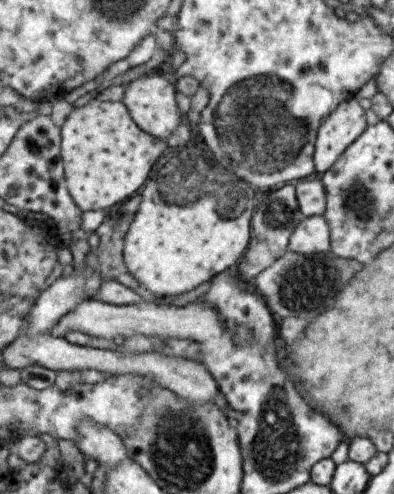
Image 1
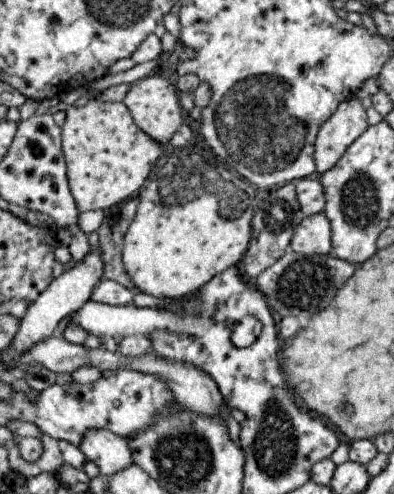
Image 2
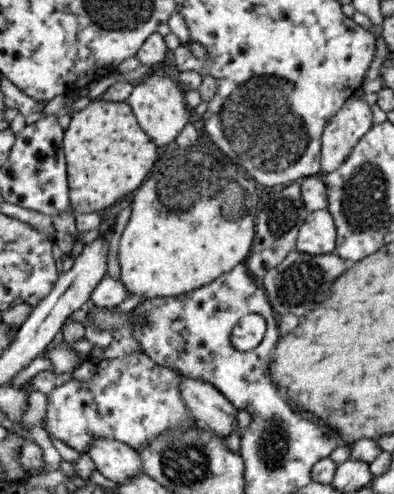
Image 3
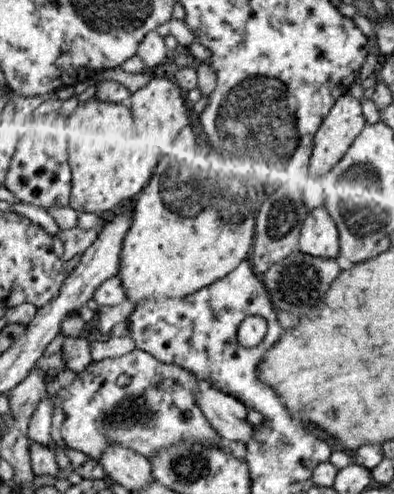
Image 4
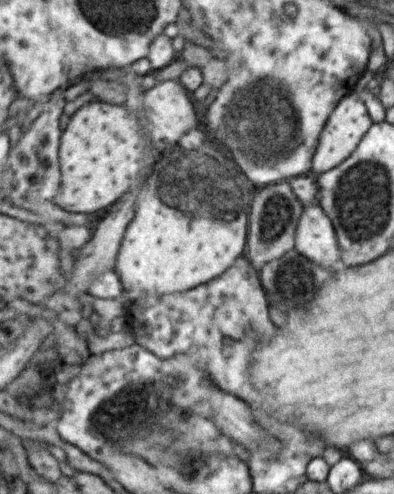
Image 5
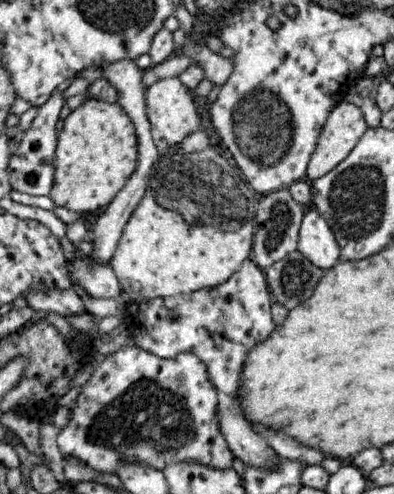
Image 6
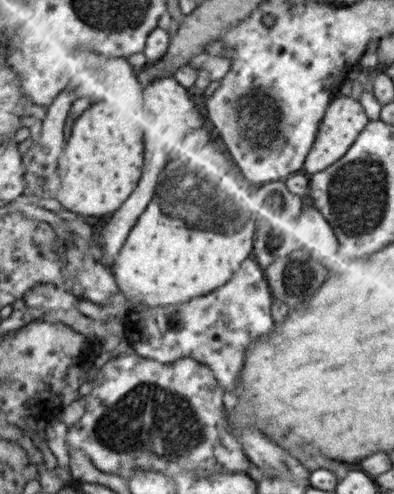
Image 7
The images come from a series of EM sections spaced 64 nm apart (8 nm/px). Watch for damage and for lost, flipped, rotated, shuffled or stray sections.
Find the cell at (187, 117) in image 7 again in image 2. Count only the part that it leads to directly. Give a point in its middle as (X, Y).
(155, 105)

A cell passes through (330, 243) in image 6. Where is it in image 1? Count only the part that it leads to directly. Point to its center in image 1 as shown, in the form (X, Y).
(311, 236)

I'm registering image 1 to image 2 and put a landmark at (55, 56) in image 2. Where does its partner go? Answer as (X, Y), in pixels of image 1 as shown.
(55, 56)

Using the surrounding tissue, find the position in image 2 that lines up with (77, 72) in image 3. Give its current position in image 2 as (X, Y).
(73, 70)

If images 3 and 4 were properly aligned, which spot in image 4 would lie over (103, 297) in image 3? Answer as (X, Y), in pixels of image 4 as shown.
(108, 297)

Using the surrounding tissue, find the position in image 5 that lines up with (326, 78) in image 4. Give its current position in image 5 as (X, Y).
(330, 78)

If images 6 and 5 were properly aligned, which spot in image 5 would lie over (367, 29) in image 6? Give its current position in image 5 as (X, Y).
(368, 24)

